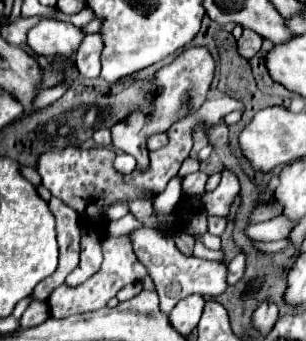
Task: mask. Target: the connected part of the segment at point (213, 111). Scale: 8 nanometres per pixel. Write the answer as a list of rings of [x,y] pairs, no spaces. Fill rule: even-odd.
[[[216,88],[216,100],[214,89],[210,89],[207,99],[199,110],[173,124],[167,131],[168,144],[162,150],[151,151],[151,166],[147,172],[131,172],[131,174],[119,174],[113,170],[111,160],[115,154],[109,148],[65,148],[63,152],[47,152],[41,154],[37,160],[37,172],[43,180],[43,186],[57,198],[61,198],[65,204],[75,208],[85,220],[91,220],[91,224],[103,222],[105,208],[113,202],[127,202],[127,198],[147,198],[143,190],[155,190],[163,192],[170,179],[178,173],[182,162],[189,156],[191,149],[182,149],[182,144],[193,144],[195,126],[205,124],[211,126],[219,123],[222,118],[234,110],[243,110],[244,106],[238,100],[231,98],[225,92]]]

